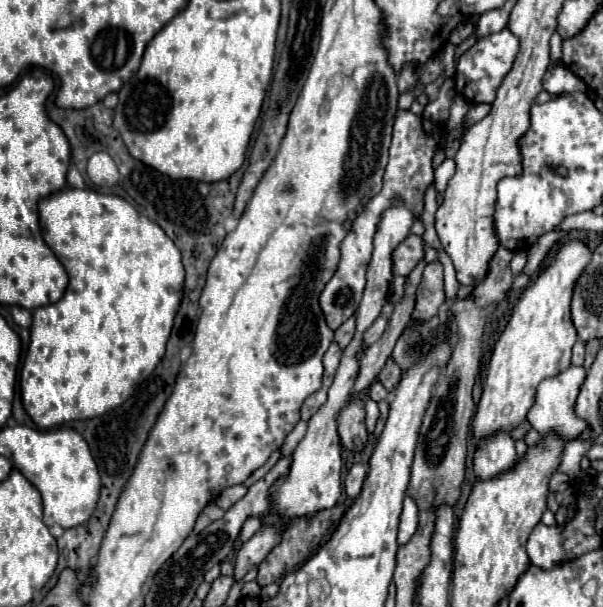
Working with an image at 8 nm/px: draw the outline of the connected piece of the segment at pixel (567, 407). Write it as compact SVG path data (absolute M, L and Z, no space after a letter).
M567 367L563 373L555 375L555 377L547 377L539 383L537 387L537 395L535 395L535 403L527 413L527 421L531 423L533 429L537 429L539 433L551 433L557 431L559 435L563 435L565 439L573 439L577 437L583 429L587 429L585 421L581 421L575 413L573 413L573 405L581 387L581 381L585 381L585 369L583 367Z

